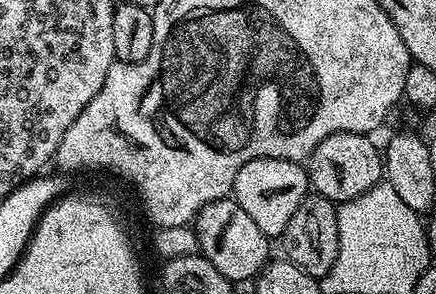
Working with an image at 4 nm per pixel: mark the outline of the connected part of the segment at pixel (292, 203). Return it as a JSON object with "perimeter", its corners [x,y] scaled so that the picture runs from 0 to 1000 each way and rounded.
{"perimeter":[[[580,541],[560,561],[560,575],[550,575],[550,588],[541,588],[532,673],[562,724],[569,724],[569,735],[578,738],[578,748],[587,752],[589,776],[610,803],[642,806],[661,752],[670,752],[670,724],[688,711],[688,684],[697,684],[697,670],[711,646],[711,599],[690,551],[672,541]]]}

